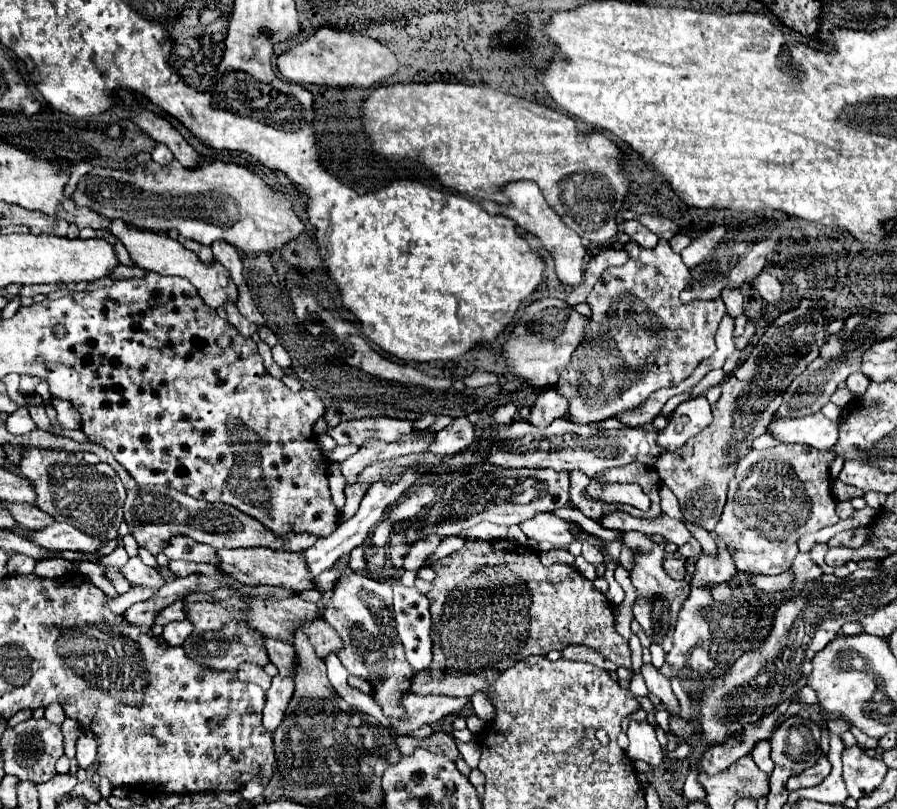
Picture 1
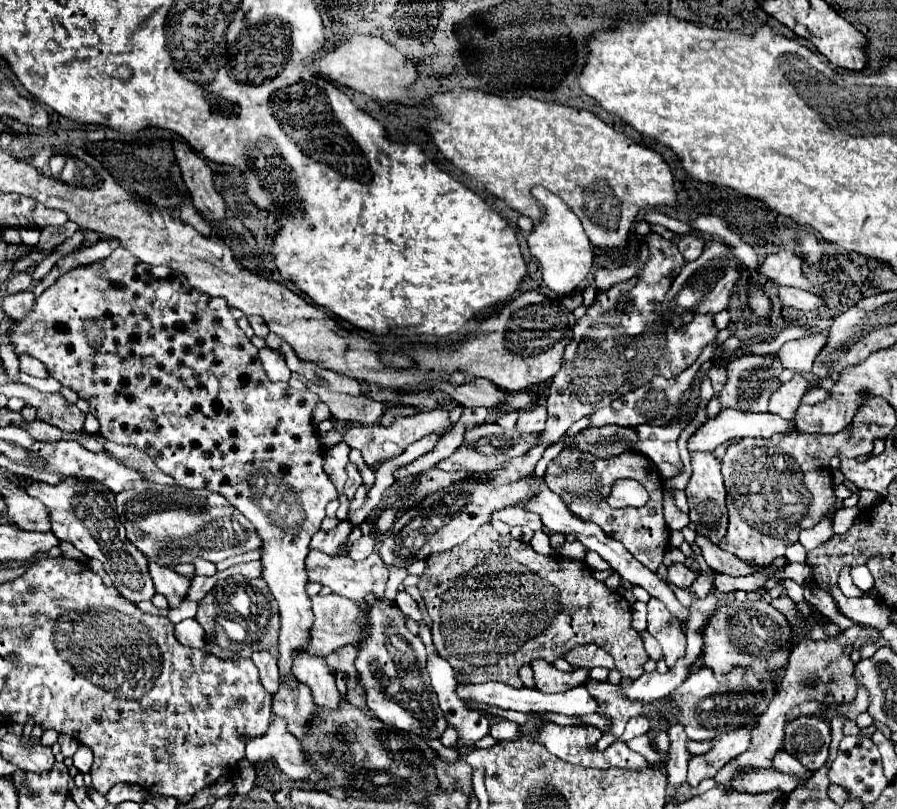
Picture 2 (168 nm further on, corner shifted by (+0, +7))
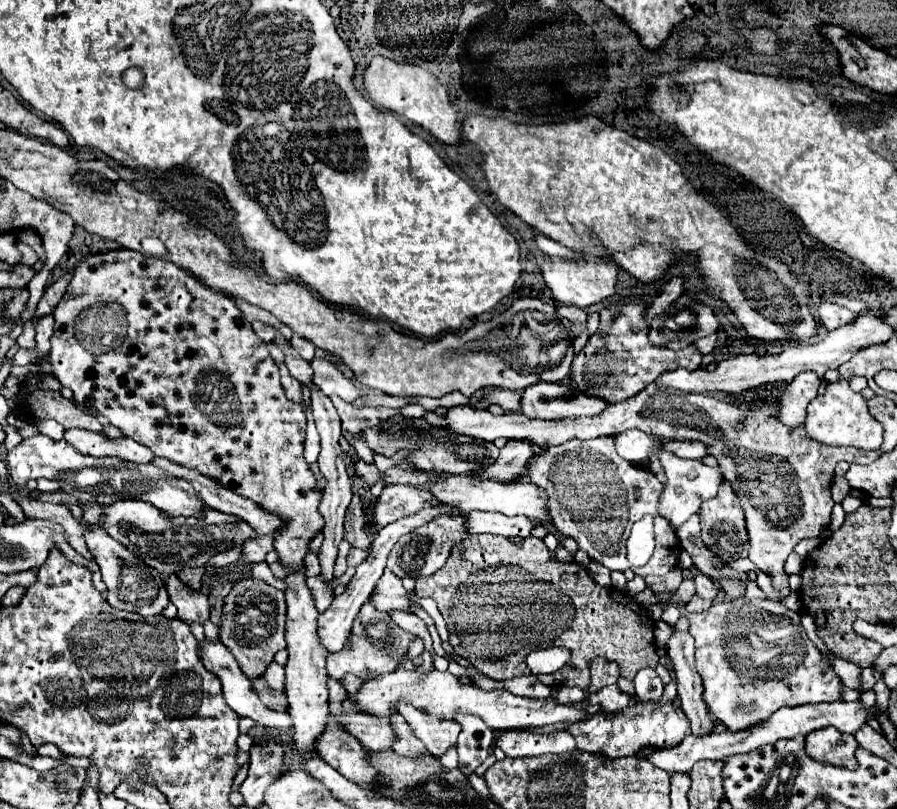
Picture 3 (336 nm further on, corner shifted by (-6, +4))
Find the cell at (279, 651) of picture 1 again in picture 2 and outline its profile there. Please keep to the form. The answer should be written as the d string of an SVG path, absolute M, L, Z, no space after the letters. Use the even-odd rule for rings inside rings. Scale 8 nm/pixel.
M300 654L292 670L296 670L296 678L300 678L300 682L312 690L314 702L320 708L324 710L340 708L340 700L344 696L338 692L334 672L330 670L324 658L316 658L312 654Z

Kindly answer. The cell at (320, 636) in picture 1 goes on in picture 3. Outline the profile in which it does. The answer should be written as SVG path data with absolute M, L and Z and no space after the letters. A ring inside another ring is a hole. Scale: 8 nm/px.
M392 713L392 715L388 715L388 719L394 725L394 733L398 733L398 741L394 741L394 751L398 755L416 757L416 755L422 755L426 751L424 743L414 737L412 729L408 727L408 723L404 721L404 717L400 713Z

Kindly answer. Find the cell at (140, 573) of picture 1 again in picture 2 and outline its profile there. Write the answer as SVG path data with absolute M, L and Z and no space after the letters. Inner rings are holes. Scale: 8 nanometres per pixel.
M150 562L150 570L152 570L152 580L156 586L158 594L164 594L170 602L170 608L178 608L182 604L182 600L188 596L190 590L190 578L188 576L180 576L178 572L174 572L172 568L164 568L156 562Z

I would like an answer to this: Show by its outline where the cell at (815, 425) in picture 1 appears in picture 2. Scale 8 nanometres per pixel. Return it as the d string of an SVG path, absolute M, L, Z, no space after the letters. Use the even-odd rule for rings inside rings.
M722 408L716 418L710 418L704 426L696 430L688 438L688 452L714 452L716 446L732 440L732 438L744 438L744 436L760 436L768 438L776 432L788 432L794 428L794 422L782 420L776 414L764 412L744 412L736 408Z

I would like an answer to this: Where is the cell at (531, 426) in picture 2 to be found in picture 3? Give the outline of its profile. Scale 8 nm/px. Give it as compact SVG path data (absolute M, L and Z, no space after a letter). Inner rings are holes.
M510 439L506 443L506 447L500 449L500 457L494 465L486 467L479 472L484 479L500 481L500 483L508 483L514 475L518 475L524 465L528 463L528 459L532 457L534 453L534 443L532 441L516 441L516 439Z

